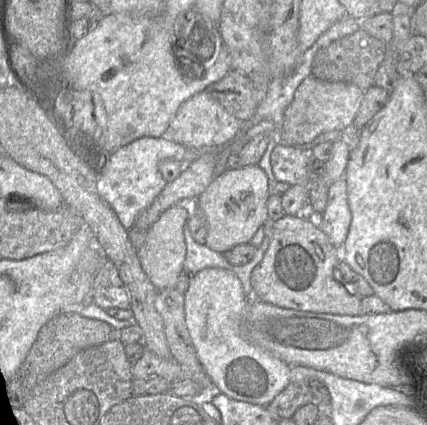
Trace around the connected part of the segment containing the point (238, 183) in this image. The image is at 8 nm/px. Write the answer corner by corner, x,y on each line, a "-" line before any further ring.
257,164
228,169
215,176
195,201
207,223
205,245
224,254
238,244
250,243
257,229
267,219
269,196
268,178

